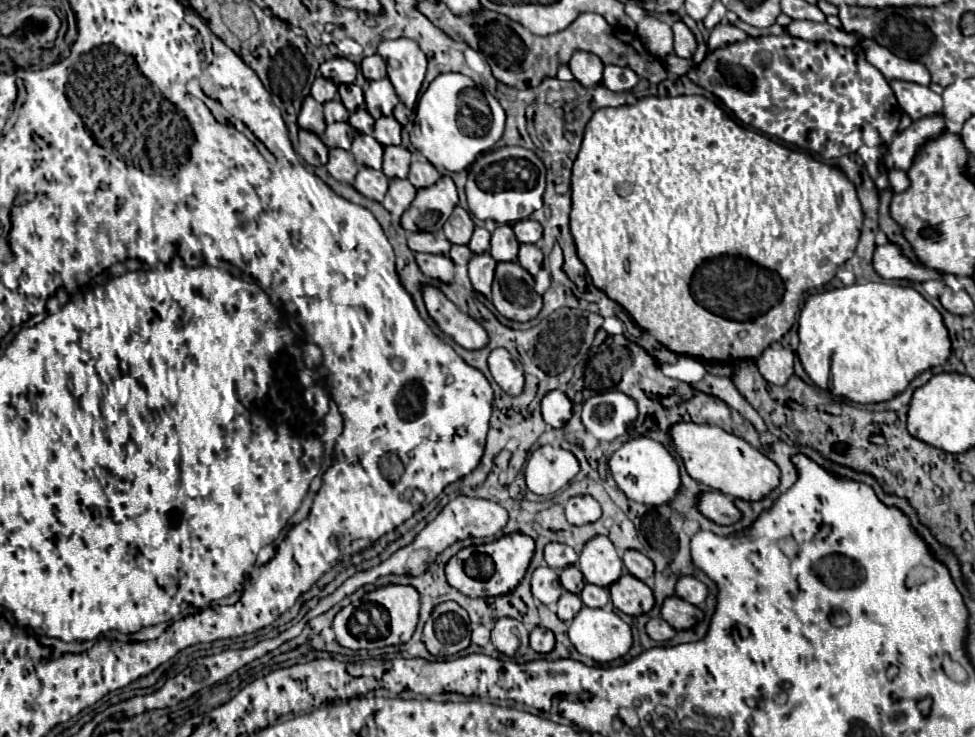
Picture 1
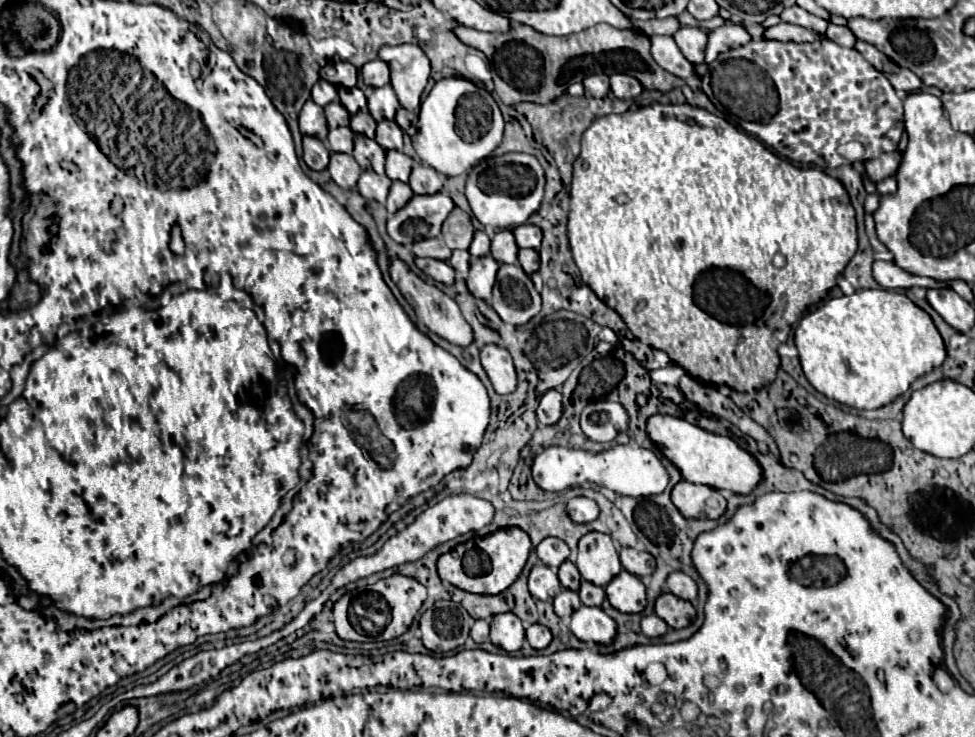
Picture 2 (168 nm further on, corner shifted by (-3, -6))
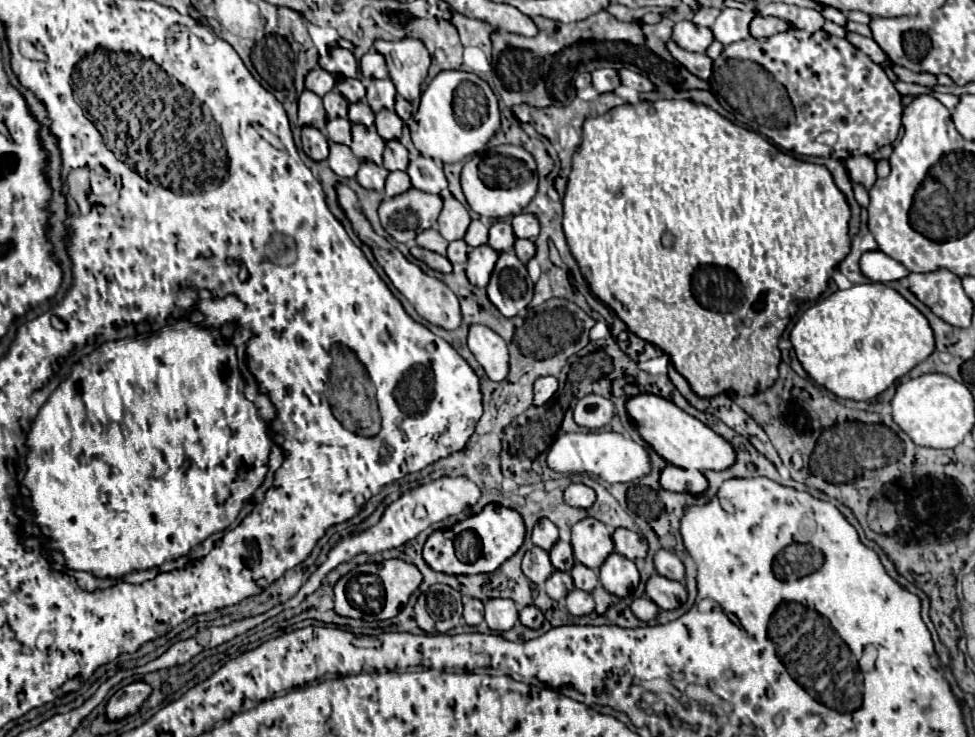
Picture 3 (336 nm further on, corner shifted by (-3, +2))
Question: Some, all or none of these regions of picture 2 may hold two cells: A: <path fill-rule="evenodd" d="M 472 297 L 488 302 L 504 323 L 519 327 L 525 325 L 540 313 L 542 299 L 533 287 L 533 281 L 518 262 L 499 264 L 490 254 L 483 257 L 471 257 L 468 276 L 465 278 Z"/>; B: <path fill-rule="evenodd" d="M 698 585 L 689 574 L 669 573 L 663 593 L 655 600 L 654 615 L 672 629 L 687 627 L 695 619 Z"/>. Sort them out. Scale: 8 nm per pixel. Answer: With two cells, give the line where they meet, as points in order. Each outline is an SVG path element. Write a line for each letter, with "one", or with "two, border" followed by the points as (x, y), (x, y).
A: two, border (500, 264), (491, 290), (490, 302)
B: two, border (664, 590), (678, 596), (692, 602)

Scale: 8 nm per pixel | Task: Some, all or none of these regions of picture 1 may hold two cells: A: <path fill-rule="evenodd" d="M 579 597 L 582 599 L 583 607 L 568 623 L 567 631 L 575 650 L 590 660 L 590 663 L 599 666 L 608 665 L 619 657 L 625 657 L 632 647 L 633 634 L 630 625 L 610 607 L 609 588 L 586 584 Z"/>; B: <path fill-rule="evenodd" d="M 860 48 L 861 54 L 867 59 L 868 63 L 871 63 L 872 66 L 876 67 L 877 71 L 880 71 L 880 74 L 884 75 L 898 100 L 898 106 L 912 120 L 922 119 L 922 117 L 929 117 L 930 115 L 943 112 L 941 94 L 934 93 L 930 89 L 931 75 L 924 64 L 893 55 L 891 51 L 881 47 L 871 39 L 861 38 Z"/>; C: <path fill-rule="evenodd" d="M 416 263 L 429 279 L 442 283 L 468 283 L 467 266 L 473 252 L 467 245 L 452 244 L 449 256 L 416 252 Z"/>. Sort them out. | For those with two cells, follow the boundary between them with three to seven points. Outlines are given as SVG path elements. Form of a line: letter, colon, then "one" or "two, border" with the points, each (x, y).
A: two, border (583, 606), (590, 606), (592, 608), (609, 607)
B: two, border (888, 81), (897, 78), (928, 86)
C: two, border (449, 255), (454, 266), (456, 280)

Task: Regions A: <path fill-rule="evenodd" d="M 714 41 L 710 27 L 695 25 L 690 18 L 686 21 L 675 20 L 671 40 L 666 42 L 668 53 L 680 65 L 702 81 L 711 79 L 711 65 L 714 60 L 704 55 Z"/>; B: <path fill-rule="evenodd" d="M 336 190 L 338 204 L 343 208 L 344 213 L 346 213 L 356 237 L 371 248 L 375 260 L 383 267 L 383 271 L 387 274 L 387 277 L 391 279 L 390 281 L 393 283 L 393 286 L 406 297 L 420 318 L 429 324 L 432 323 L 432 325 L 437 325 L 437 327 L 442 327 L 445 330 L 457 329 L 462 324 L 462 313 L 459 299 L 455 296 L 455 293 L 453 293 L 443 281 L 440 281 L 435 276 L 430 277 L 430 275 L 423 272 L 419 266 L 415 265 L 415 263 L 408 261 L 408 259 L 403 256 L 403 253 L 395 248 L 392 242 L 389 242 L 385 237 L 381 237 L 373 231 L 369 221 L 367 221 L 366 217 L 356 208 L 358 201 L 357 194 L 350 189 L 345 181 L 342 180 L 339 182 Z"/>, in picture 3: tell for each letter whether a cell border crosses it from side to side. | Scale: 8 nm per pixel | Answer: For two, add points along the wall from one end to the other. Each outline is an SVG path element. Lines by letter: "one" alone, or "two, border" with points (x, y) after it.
A: two, border (671, 40), (674, 40), (687, 50), (703, 53)
B: one

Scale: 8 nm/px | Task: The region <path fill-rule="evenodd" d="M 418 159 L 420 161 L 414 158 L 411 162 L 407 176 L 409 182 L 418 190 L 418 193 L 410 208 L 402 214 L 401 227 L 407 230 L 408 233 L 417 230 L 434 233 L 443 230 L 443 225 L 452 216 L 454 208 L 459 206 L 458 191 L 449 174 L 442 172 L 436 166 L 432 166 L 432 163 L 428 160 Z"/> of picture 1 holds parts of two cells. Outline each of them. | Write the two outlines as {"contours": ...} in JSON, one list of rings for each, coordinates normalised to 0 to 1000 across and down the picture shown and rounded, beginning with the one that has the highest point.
{"contours":[[[[425,214],[422,220],[417,242],[428,258],[435,258],[436,254],[442,254],[445,248],[450,247],[455,233],[447,225],[443,225],[441,218],[433,214],[429,216],[431,218]]],[[[455,235],[450,247],[445,248],[442,254],[436,254],[435,258],[429,258],[427,269],[423,273],[423,278],[412,290],[410,299],[411,308],[417,315],[436,313],[438,316],[449,315],[454,312],[459,296],[464,293],[466,282],[471,280],[470,259],[464,240]]]]}

